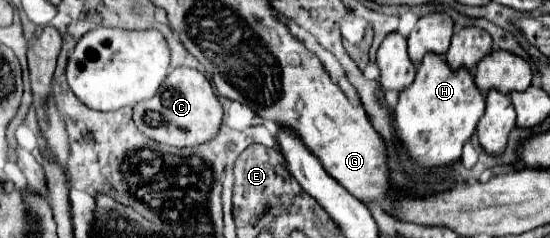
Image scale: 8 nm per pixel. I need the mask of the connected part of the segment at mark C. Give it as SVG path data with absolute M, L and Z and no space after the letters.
M176 67L158 93L134 105L134 123L142 133L158 143L174 147L194 147L216 137L222 125L222 103L214 95L210 81L198 69Z

